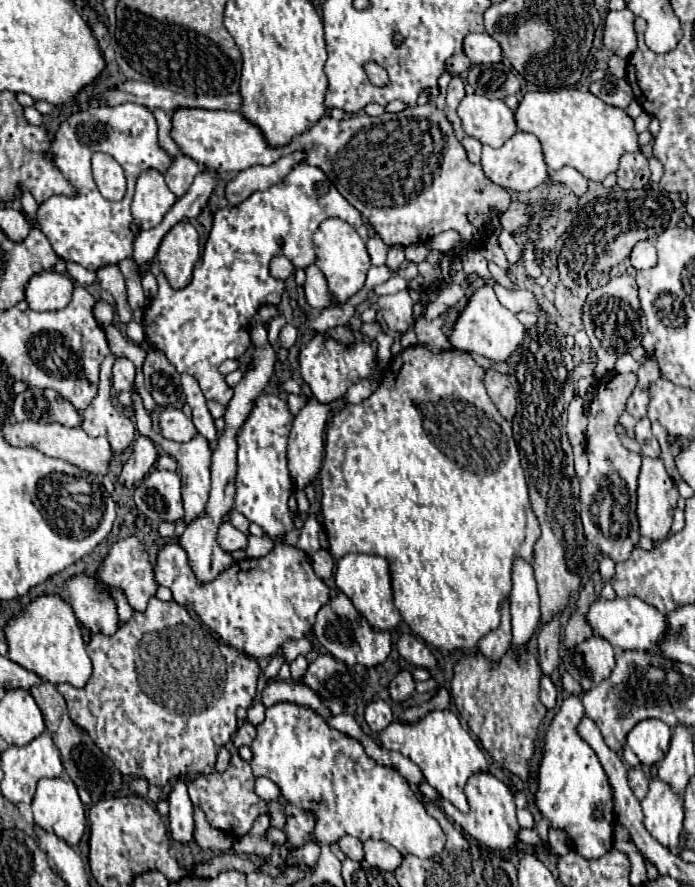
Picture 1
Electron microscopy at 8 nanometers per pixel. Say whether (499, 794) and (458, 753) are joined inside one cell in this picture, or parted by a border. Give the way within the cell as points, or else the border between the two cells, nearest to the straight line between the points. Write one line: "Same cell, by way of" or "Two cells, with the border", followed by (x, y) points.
Two cells, with the border (441, 797), (450, 801), (462, 814), (467, 814), (470, 811), (470, 805), (465, 793), (466, 784), (477, 773), (489, 772)

